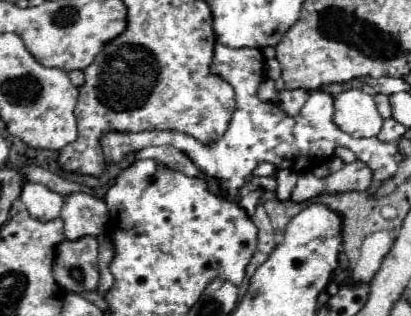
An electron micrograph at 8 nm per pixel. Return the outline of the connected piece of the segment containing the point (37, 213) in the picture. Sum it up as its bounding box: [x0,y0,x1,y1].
[20,182,64,222]

